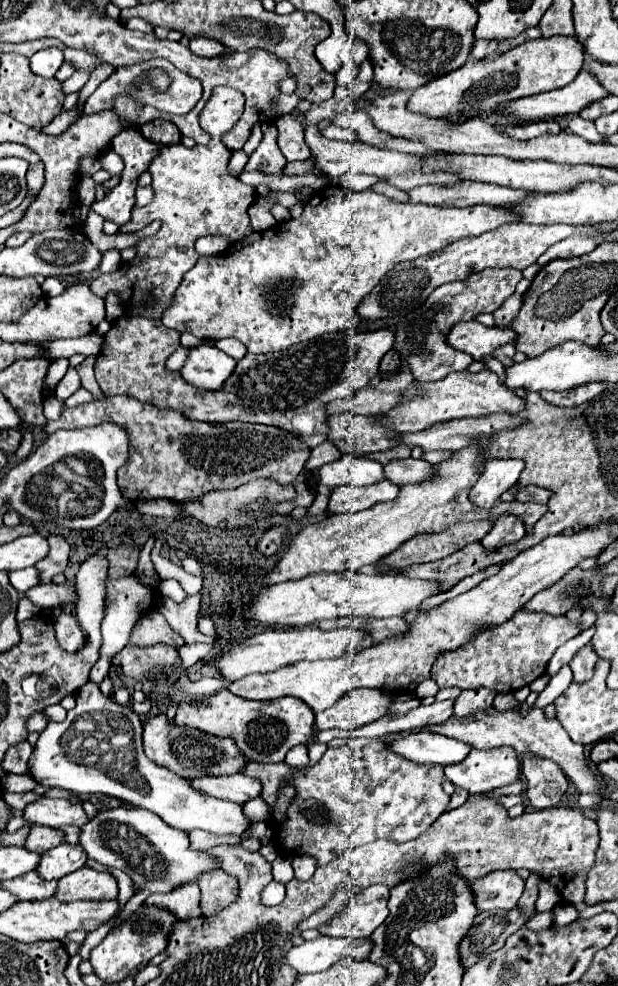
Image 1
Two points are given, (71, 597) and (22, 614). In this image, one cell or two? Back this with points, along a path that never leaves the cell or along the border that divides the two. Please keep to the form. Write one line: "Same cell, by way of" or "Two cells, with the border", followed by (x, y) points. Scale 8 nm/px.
Two cells, with the border (20, 597), (29, 598), (29, 600), (31, 600), (31, 602), (33, 602), (35, 606), (40, 607), (41, 610)

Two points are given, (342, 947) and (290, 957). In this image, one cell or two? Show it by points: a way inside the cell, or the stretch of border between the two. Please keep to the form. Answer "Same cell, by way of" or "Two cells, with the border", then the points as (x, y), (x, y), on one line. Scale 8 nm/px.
Same cell, by way of (323, 948)

